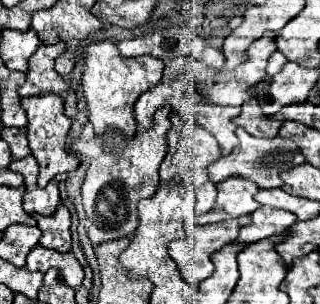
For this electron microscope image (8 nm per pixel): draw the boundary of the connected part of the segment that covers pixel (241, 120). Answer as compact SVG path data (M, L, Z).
M251 99L251 101L243 103L241 109L243 109L241 115L237 115L233 119L235 125L243 127L245 131L249 131L249 135L257 135L257 137L265 137L265 139L277 135L277 131L279 131L283 121L279 121L275 117L265 117L261 113L261 107L259 107L257 99Z

